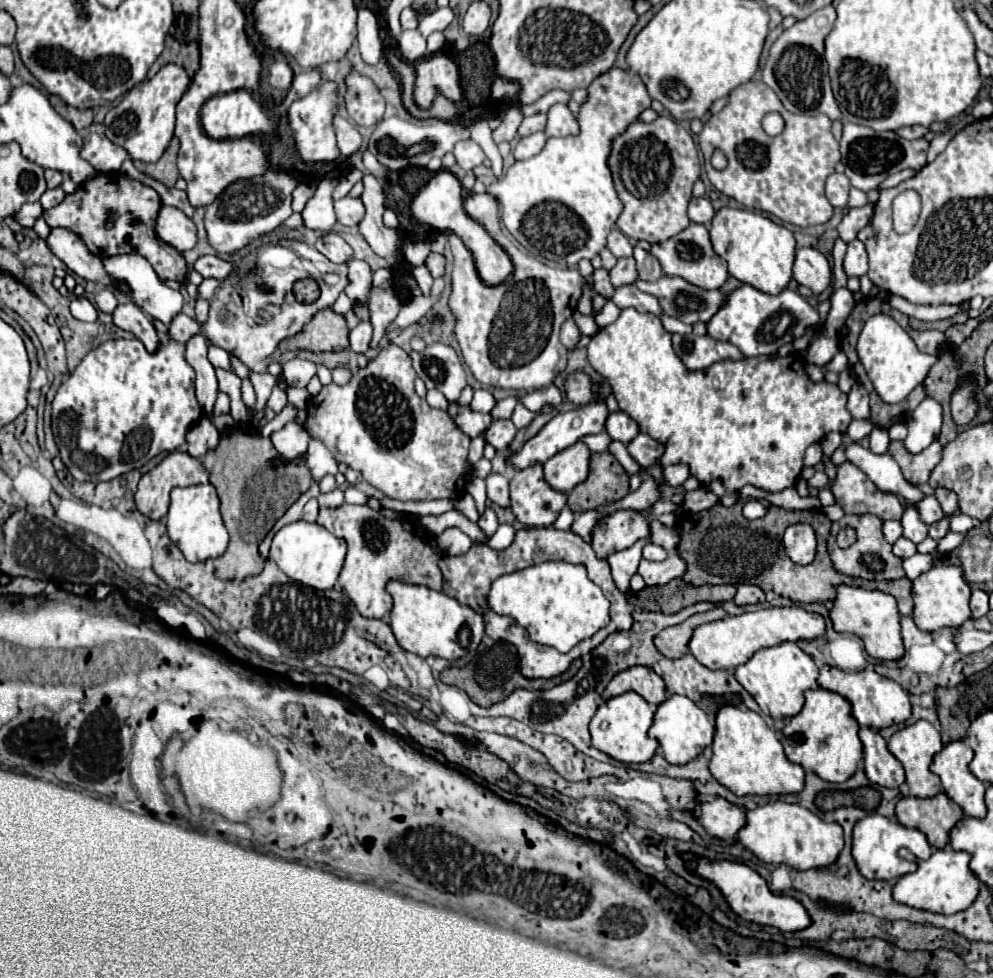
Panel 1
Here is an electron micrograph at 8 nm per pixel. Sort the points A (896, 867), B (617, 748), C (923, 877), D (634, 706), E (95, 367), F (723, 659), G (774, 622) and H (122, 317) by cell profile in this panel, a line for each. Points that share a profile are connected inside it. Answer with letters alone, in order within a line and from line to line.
A
B D
C
E
F G
H

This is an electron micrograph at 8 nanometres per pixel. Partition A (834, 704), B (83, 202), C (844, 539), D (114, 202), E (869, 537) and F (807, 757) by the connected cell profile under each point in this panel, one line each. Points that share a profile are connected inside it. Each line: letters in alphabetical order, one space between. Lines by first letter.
A F
B D
C
E

